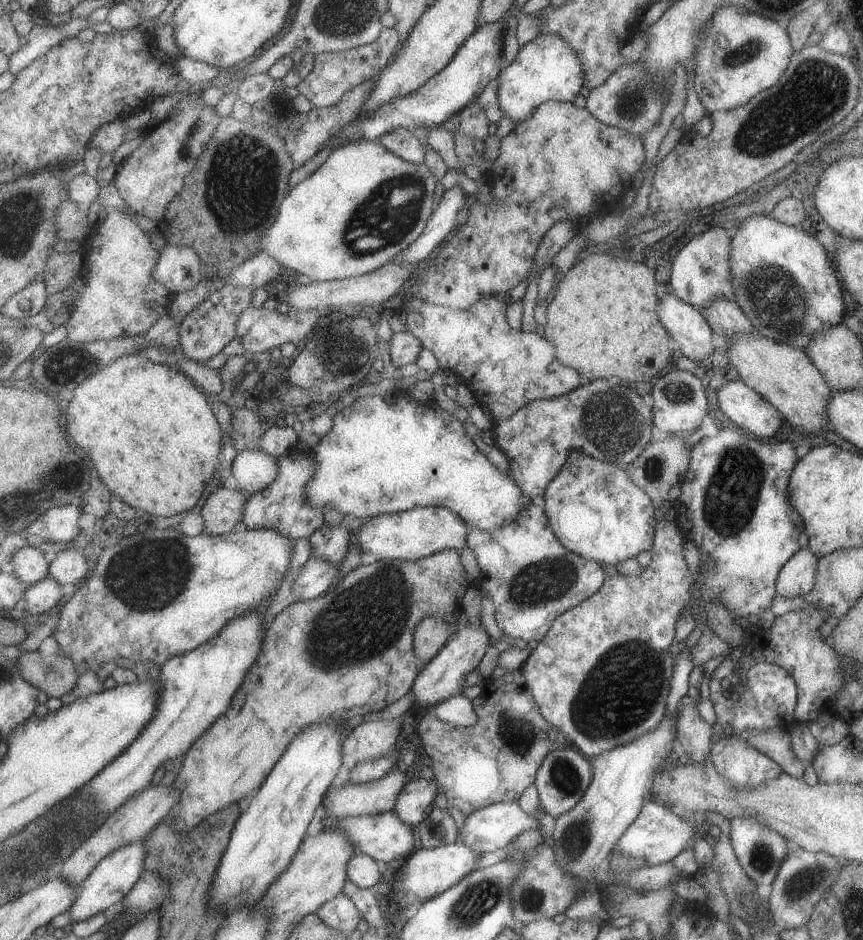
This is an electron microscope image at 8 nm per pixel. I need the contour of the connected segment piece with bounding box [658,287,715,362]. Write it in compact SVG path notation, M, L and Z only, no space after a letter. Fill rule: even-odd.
M669 287L660 288L658 292L658 306L658 319L667 331L667 334L677 342L683 356L686 356L693 362L701 362L715 352L715 348L711 344L712 330L699 310L679 300L670 292Z

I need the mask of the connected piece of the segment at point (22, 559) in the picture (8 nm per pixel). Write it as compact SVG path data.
M23 547L14 554L13 564L15 575L29 587L46 579L52 572L52 562L45 558L45 550L41 547Z

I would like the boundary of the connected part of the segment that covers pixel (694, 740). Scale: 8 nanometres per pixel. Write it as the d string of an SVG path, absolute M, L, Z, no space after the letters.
M689 696L681 698L676 714L676 740L679 750L687 752L691 762L702 761L710 751L711 726L703 720Z

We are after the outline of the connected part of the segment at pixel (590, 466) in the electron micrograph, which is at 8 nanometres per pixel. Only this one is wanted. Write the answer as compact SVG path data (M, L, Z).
M573 451L540 500L551 528L568 551L613 564L651 550L656 527L651 499L623 468Z

